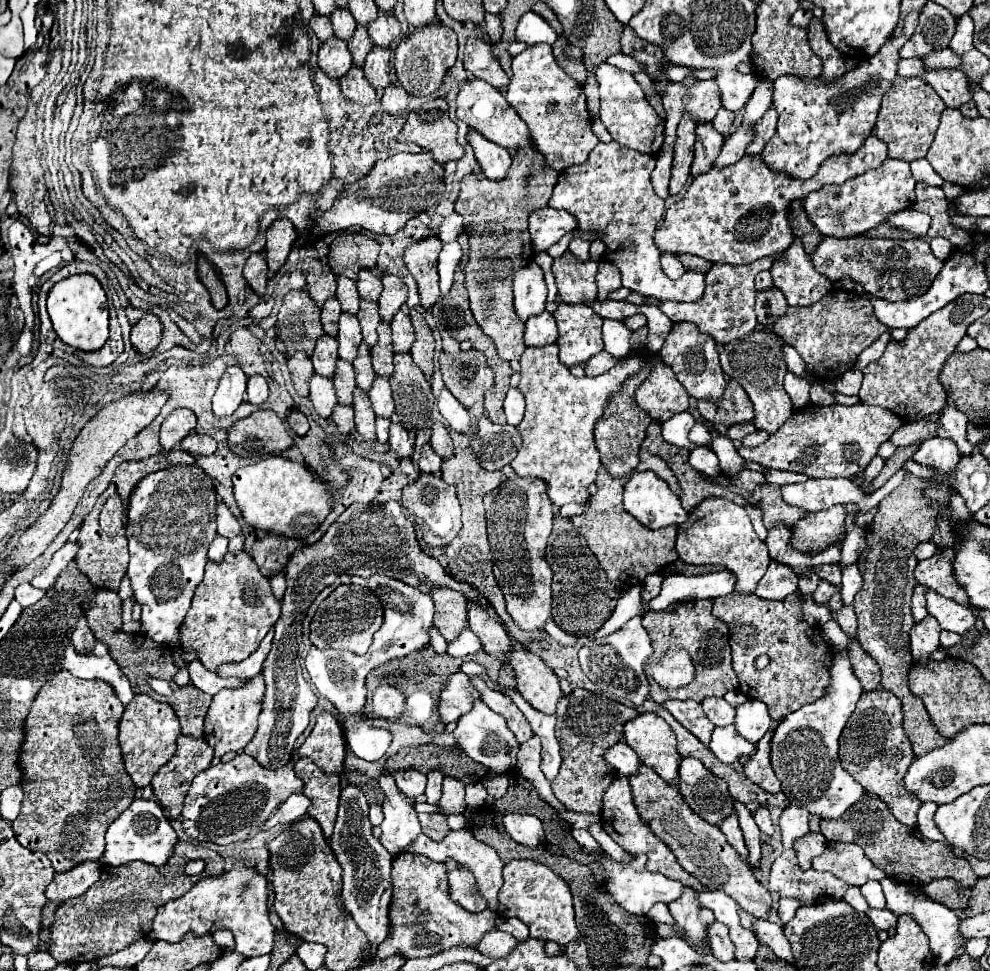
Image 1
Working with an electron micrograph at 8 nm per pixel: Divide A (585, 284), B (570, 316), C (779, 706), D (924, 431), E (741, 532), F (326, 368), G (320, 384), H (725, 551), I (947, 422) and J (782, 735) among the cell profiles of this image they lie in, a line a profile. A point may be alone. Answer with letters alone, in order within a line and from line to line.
A
B
C
D
E H
F
G
I
J

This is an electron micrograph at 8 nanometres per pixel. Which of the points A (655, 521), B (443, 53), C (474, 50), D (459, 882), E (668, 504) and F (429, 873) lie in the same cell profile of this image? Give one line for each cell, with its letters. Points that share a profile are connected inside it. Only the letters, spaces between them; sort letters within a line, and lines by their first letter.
A E
B
C
D
F

